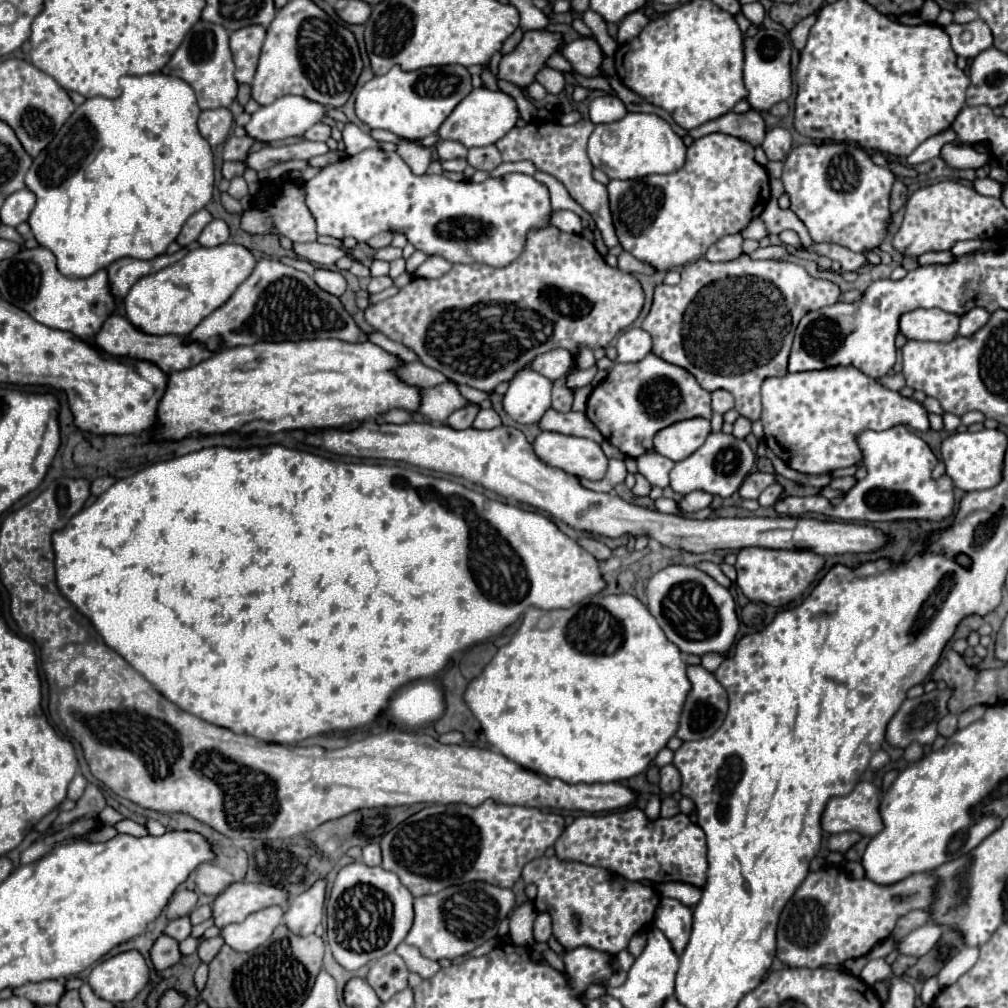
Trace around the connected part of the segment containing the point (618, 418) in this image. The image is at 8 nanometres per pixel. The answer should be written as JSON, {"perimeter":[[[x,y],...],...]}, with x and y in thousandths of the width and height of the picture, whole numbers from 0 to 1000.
{"perimeter":[[[642,351],[630,361],[610,361],[602,375],[588,385],[584,395],[582,415],[602,438],[626,454],[648,448],[648,433],[656,425],[680,415],[705,415],[705,391],[697,387],[682,367],[668,363],[650,351]]]}

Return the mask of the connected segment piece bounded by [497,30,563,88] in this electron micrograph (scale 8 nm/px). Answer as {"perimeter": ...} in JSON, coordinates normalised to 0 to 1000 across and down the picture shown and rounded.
{"perimeter":[[[523,30],[523,32],[519,34],[519,40],[511,46],[511,50],[509,50],[507,54],[501,54],[501,56],[497,58],[493,77],[495,77],[495,79],[503,79],[503,81],[511,83],[513,87],[523,87],[525,83],[531,81],[533,71],[543,65],[543,60],[545,60],[551,52],[557,52],[557,46],[559,46],[559,34],[555,34],[555,32]]]}

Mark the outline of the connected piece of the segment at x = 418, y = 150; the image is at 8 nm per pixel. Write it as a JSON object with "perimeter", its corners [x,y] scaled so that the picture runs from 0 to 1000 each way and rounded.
{"perimeter":[[[396,139],[394,141],[394,153],[404,161],[404,165],[408,167],[410,173],[418,175],[424,171],[426,163],[428,163],[430,147],[420,145],[414,139]]]}

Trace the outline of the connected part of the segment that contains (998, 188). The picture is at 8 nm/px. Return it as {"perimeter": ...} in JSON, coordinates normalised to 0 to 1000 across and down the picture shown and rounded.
{"perimeter":[[[967,177],[965,181],[965,187],[975,192],[975,194],[987,194],[991,196],[995,192],[995,183],[985,179],[985,177]]]}

